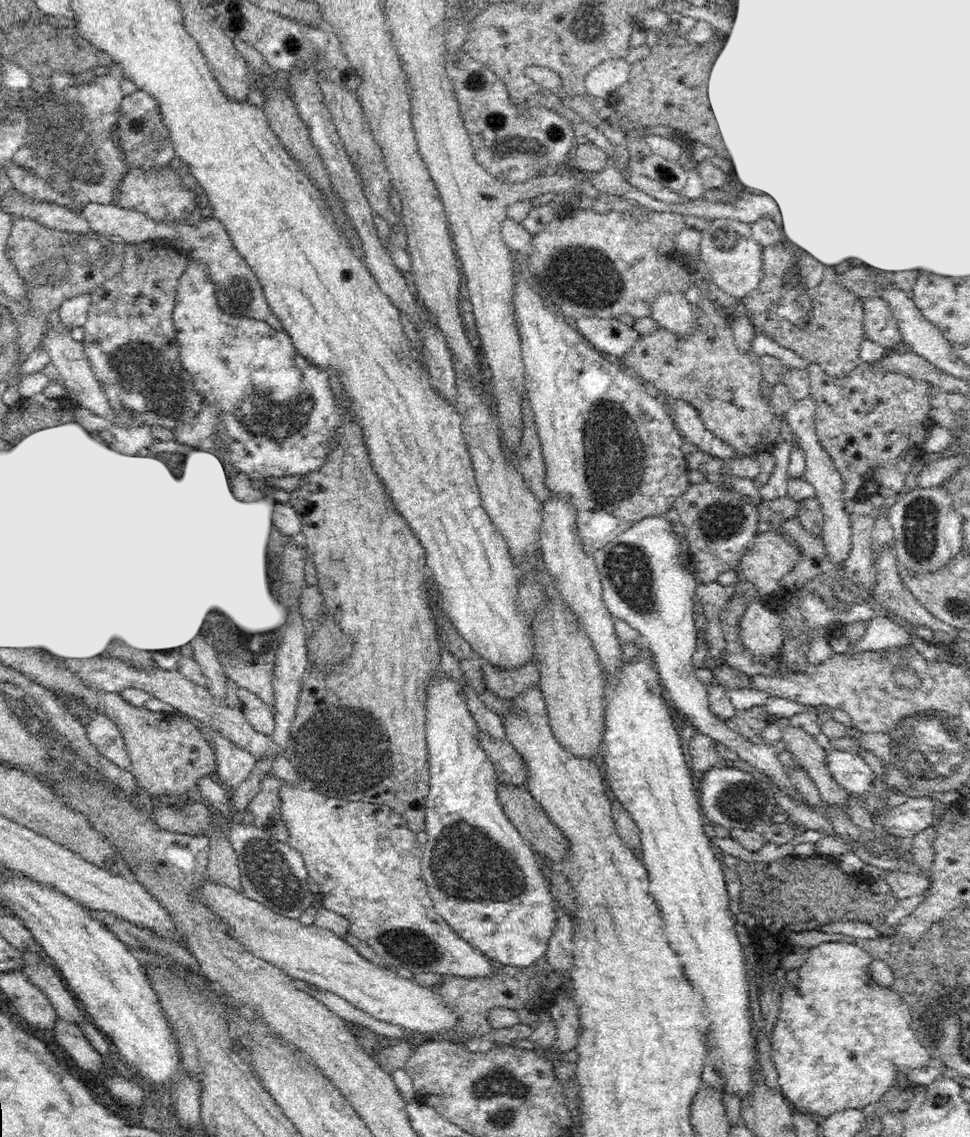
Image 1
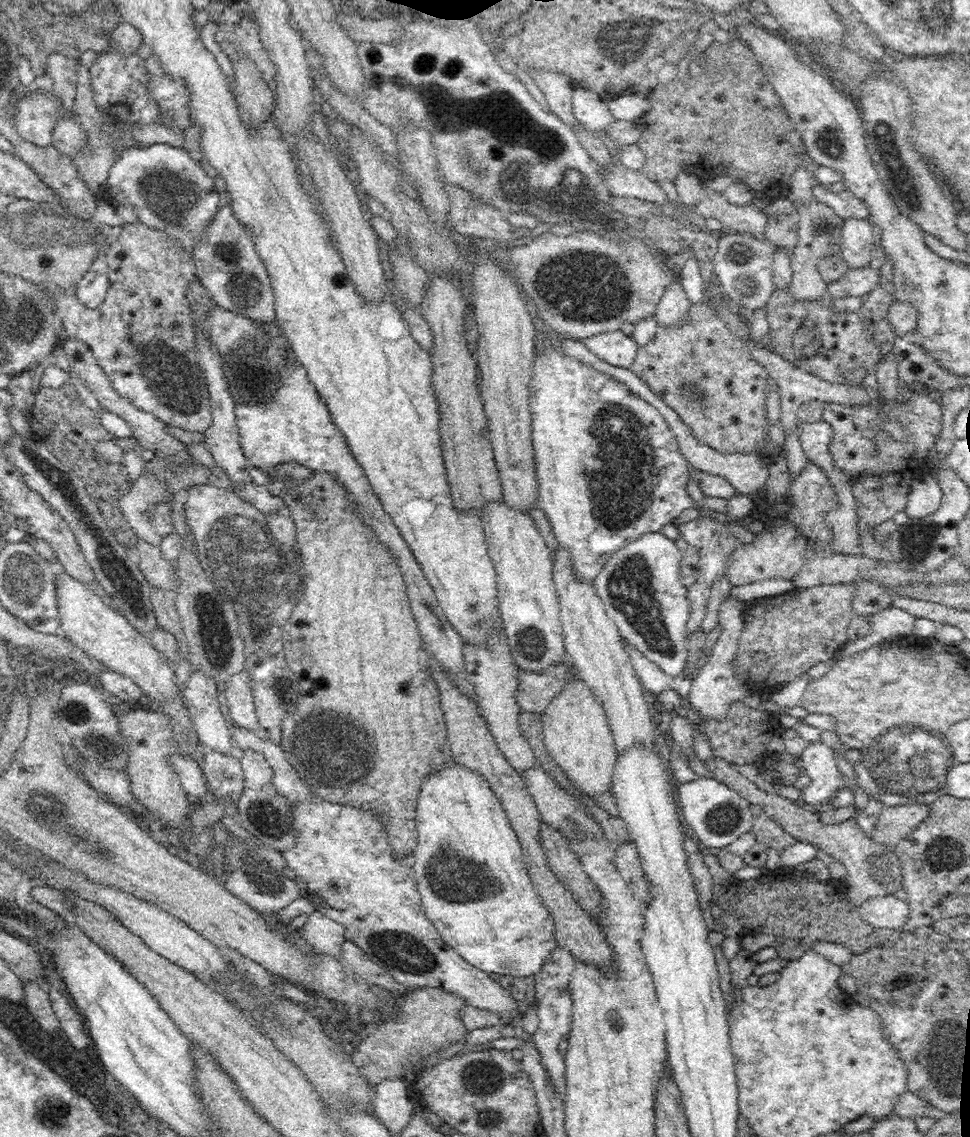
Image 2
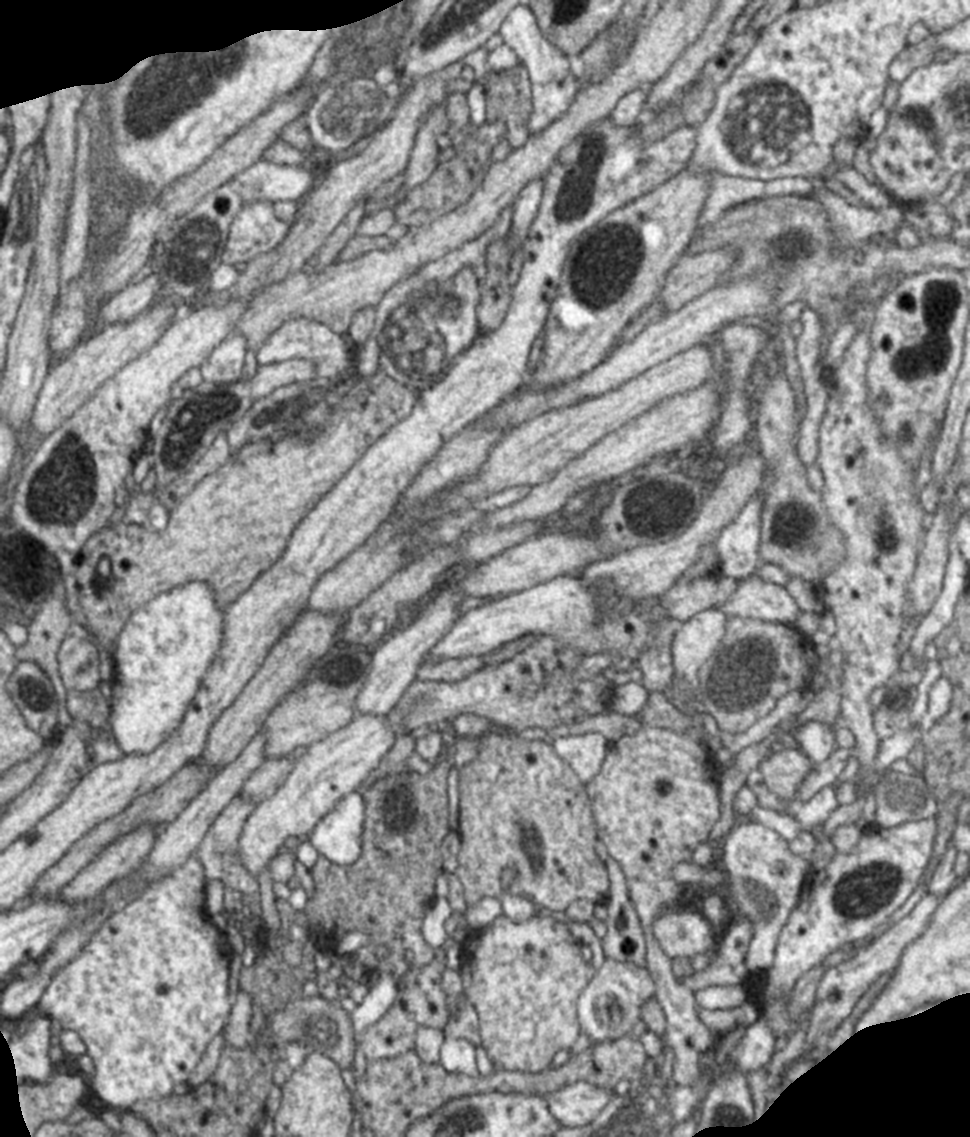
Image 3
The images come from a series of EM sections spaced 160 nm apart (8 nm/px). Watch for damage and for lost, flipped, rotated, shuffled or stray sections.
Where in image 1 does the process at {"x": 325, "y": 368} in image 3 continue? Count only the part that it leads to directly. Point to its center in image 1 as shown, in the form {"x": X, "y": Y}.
{"x": 261, "y": 718}

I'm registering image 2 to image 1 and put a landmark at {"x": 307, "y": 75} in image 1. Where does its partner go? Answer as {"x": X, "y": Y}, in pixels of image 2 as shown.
{"x": 326, "y": 80}

